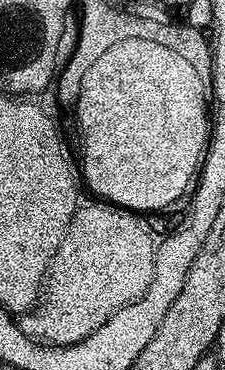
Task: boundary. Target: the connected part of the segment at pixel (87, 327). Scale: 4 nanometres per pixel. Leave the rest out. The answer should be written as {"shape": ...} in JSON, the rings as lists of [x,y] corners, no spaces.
{"shape":[[[83,202],[72,217],[64,233],[64,241],[50,265],[50,274],[45,281],[38,306],[18,319],[18,328],[36,343],[52,347],[76,345],[84,341],[84,337],[96,333],[96,329],[100,329],[100,325],[104,325],[104,321],[108,321],[112,313],[144,297],[144,293],[148,293],[148,285],[152,285],[156,238],[150,232],[149,225],[142,220],[145,218],[137,211],[127,211],[124,207],[115,207],[113,203],[93,202]]]}

